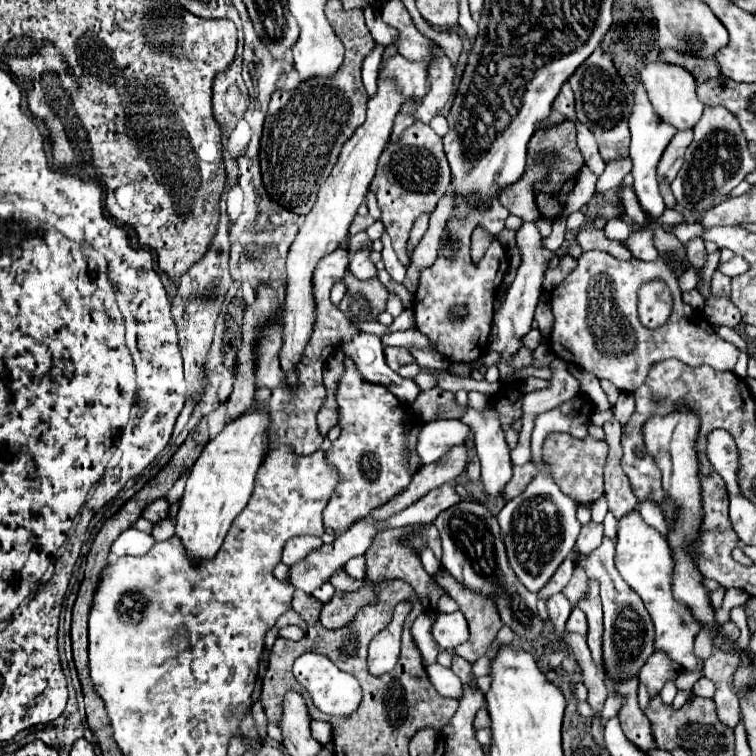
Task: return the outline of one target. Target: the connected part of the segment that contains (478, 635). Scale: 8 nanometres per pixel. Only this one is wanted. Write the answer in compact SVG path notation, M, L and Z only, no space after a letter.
M448 571L436 575L436 581L460 605L460 611L470 625L470 639L454 651L474 663L488 651L502 627L502 621L494 611L494 603L490 603L490 599L478 599L478 595L470 595L470 591L466 591L466 587L462 587Z

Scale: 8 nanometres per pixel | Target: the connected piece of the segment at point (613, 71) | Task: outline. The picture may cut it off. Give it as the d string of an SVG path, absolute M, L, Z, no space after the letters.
M602 45L582 63L572 77L568 79L574 97L576 97L576 115L578 121L584 123L596 137L596 143L600 147L600 155L606 163L614 159L626 159L628 157L628 145L630 145L630 131L628 131L628 117L634 107L634 95L628 89L628 85L618 75L618 69L612 63L612 57L602 49Z

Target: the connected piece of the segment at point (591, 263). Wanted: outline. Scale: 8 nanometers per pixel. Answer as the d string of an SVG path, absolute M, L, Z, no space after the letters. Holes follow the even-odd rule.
M584 251L578 267L552 291L554 327L550 337L552 351L566 363L574 363L598 379L612 381L620 391L632 393L644 381L648 371L670 357L690 365L710 365L718 371L732 371L738 361L738 349L720 339L704 315L696 315L692 307L682 303L678 279L666 271L662 259L656 261L620 261L604 251ZM652 281L666 281L674 307L668 321L656 329L648 329L638 317L638 289ZM628 353L634 353L632 357Z

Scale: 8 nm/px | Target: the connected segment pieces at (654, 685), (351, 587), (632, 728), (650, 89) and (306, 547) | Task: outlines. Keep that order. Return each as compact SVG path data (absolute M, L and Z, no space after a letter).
M654 651L646 665L642 667L638 679L648 685L650 697L654 697L656 693L660 693L662 683L666 683L666 679L676 679L680 671L682 671L680 663L672 661L664 651Z
M342 569L342 571L336 571L336 575L332 575L330 583L332 583L336 589L340 589L340 591L356 591L356 589L360 589L360 587L364 585L364 581L354 581L354 579L350 579L344 569Z
M630 679L626 683L620 683L616 687L618 693L626 695L626 707L622 707L622 711L618 713L618 719L622 723L622 729L626 733L626 737L640 747L642 751L650 751L656 747L654 737L650 735L650 723L648 717L640 711L638 701L636 701L636 687L638 687L638 679Z
M662 61L648 63L642 69L640 79L642 79L642 85L646 87L648 99L650 99L652 107L654 107L656 115L664 123L676 127L678 131L684 131L684 129L692 129L700 121L704 107L702 107L702 103L696 97L696 81L682 67L678 67L678 65L666 65Z
M302 535L302 537L294 537L286 543L284 553L282 553L282 563L292 567L294 563L300 563L302 559L306 559L312 551L316 551L318 547L322 547L322 539L320 537L312 537L312 535Z

